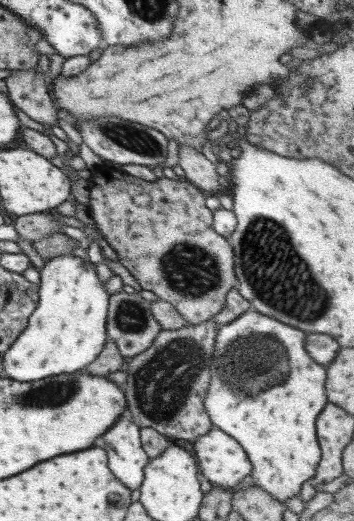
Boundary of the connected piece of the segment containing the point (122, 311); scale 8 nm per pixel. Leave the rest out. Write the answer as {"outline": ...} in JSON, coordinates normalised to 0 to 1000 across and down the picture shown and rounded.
{"outline":[[[347,557],[311,566],[299,612],[302,647],[328,658],[347,687],[381,685],[401,674],[421,670],[444,641],[458,633],[449,618],[432,608],[424,589],[424,578],[395,568],[393,560],[364,564]]]}

